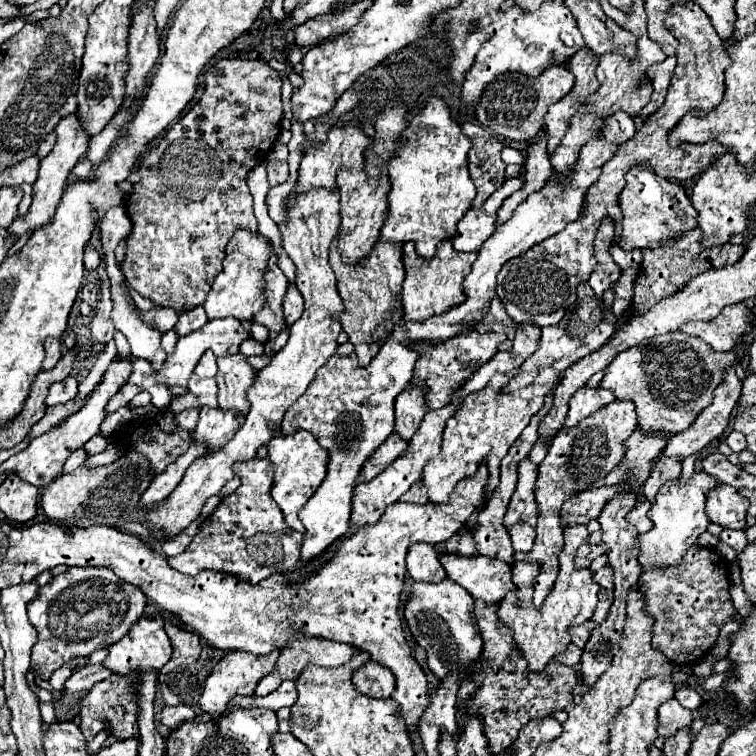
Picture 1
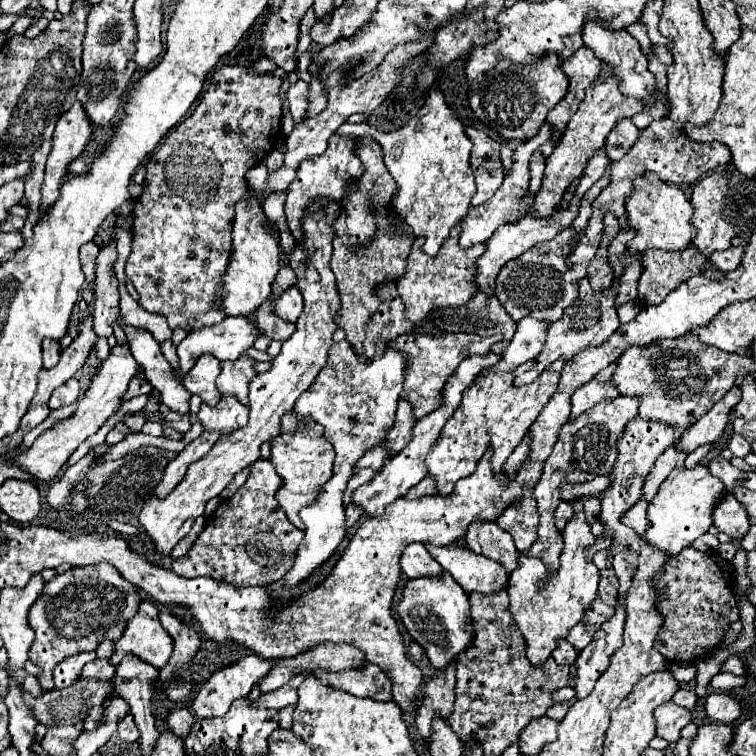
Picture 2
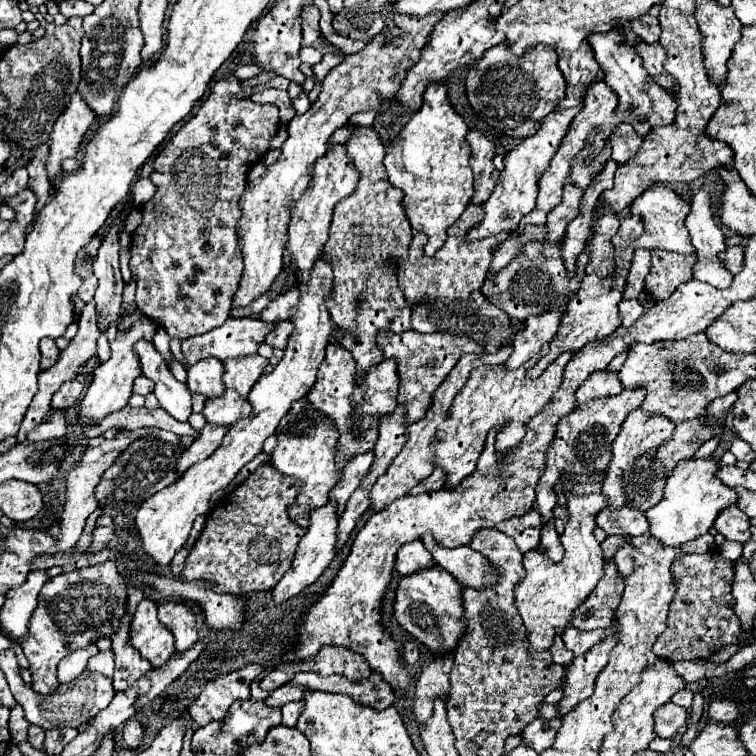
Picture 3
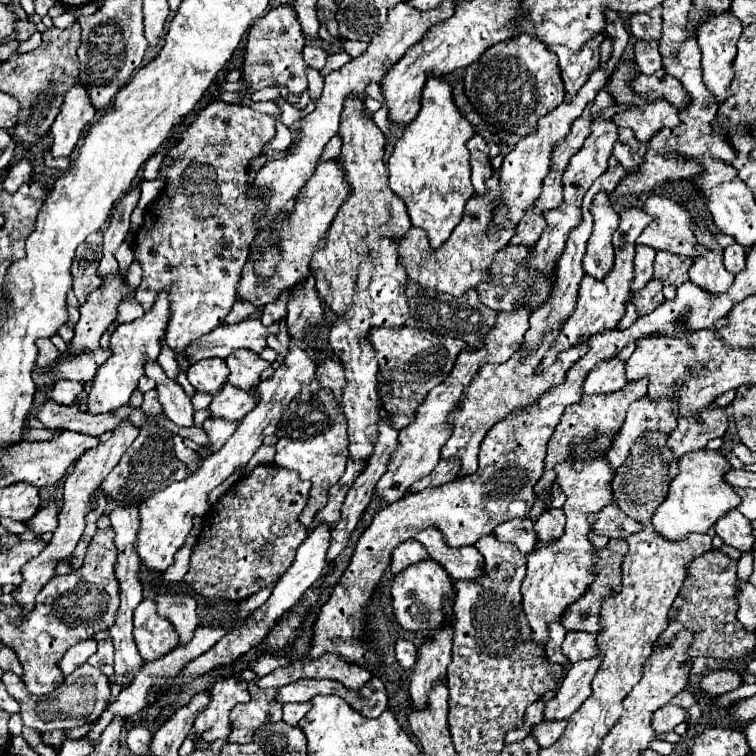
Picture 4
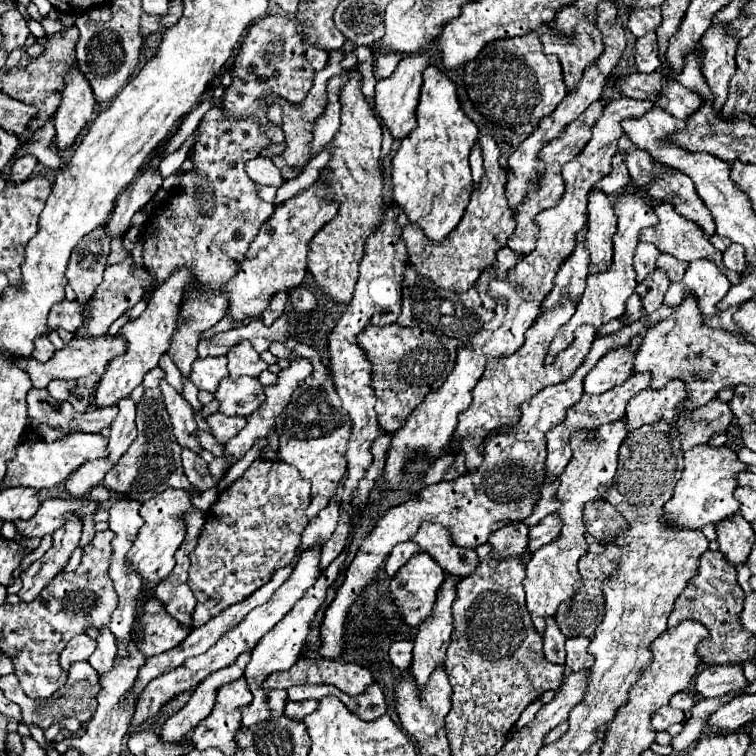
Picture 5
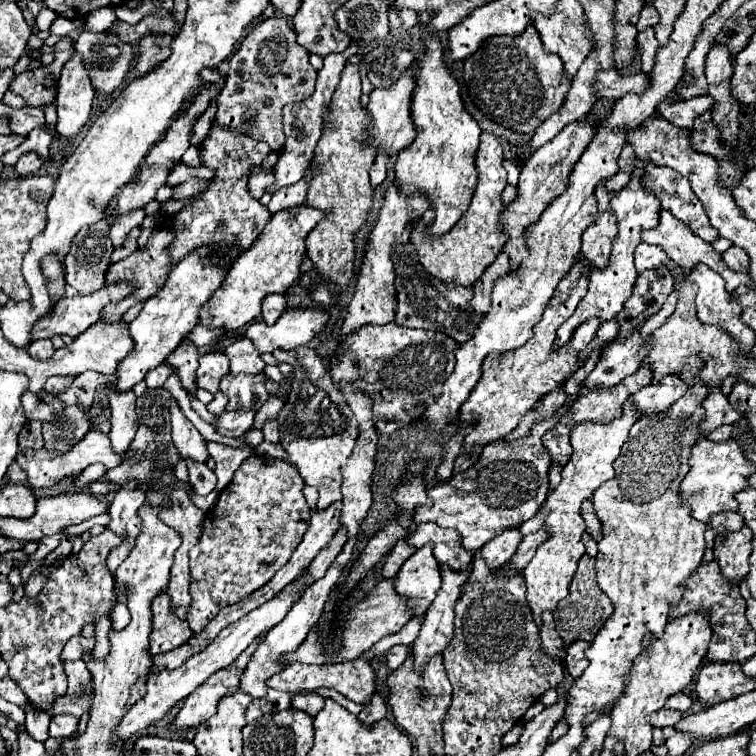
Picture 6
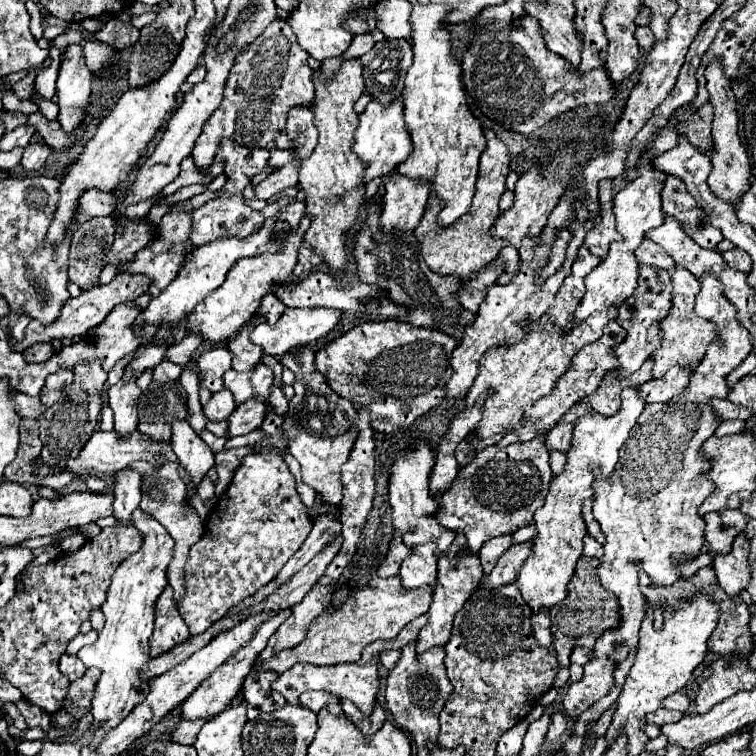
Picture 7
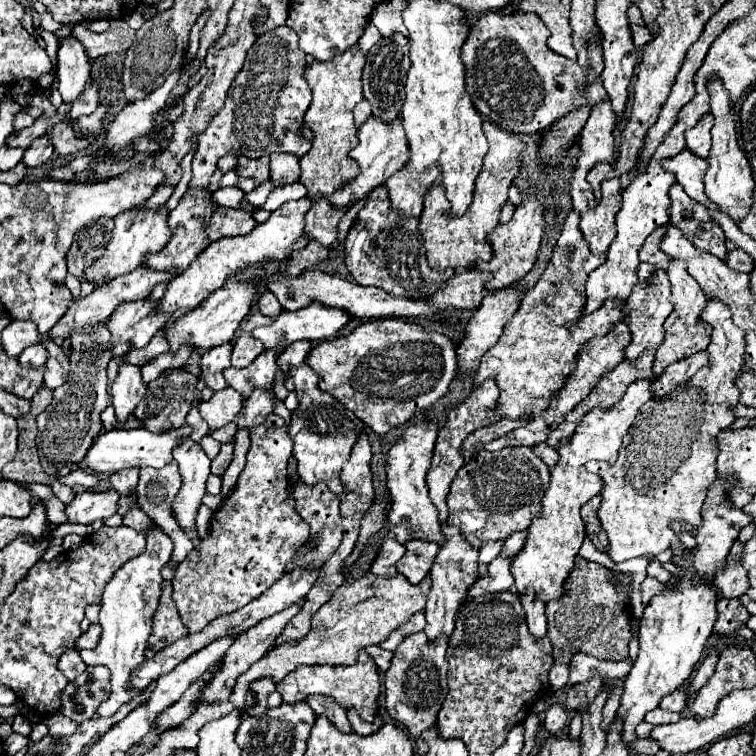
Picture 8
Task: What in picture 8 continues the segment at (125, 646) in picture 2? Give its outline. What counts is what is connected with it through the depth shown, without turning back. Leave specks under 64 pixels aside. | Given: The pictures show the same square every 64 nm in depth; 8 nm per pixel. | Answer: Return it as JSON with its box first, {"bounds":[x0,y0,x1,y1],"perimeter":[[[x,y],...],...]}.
{"bounds":[144,580,188,658],"perimeter":[[[170,580],[162,582],[162,596],[160,596],[160,604],[158,610],[154,614],[154,624],[152,624],[152,634],[148,638],[144,656],[152,658],[158,650],[166,648],[168,644],[176,642],[178,638],[188,636],[188,628],[184,628],[176,604],[172,600],[172,584]]]}

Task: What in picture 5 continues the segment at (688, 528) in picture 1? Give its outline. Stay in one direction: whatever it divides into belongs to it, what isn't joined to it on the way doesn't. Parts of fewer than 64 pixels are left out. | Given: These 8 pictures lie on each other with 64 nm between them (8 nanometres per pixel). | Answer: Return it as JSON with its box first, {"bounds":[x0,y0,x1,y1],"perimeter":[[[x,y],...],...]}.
{"bounds":[664,444,748,528],"perimeter":[[[698,444],[684,454],[684,472],[680,482],[676,484],[672,500],[664,506],[670,524],[688,526],[688,528],[704,528],[706,524],[716,524],[718,520],[732,516],[738,512],[738,500],[734,498],[734,490],[738,488],[736,476],[748,470],[746,464],[738,460],[738,454],[728,446],[710,446]]]}

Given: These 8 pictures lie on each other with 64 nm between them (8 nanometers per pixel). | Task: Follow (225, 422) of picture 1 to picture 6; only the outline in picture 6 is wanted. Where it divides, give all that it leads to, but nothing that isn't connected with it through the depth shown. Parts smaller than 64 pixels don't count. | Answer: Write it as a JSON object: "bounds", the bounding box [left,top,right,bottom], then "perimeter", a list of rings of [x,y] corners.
{"bounds":[220,372,268,410],"perimeter":[[[264,372],[260,374],[226,374],[220,382],[220,390],[228,396],[228,410],[238,410],[238,408],[260,408],[268,400],[268,392],[264,388],[264,382],[268,376]]]}

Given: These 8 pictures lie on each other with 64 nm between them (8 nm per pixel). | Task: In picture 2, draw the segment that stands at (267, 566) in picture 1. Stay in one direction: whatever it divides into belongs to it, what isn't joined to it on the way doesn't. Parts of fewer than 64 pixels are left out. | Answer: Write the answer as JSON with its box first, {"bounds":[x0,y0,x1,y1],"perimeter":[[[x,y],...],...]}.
{"bounds":[174,460,302,588],"perimeter":[[[258,460],[252,464],[244,486],[240,486],[232,498],[220,502],[188,554],[174,560],[174,572],[184,578],[210,576],[214,580],[228,582],[234,588],[278,582],[292,568],[296,546],[300,542],[298,536],[302,536],[302,532],[290,522],[280,522],[284,520],[284,510],[276,500],[280,486],[282,480],[270,460]]]}

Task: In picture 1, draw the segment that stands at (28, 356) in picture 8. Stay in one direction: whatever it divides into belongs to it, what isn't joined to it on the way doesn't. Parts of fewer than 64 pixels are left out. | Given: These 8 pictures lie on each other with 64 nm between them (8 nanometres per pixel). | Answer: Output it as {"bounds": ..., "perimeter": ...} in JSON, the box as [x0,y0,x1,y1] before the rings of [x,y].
{"bounds":[44,338,62,370],"perimeter":[[[48,338],[48,340],[44,342],[44,348],[46,348],[44,370],[52,370],[52,368],[58,364],[60,356],[62,356],[62,344],[60,344],[58,338]]]}

